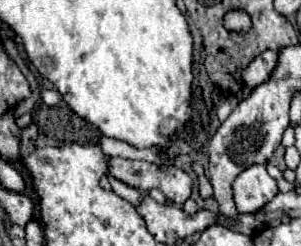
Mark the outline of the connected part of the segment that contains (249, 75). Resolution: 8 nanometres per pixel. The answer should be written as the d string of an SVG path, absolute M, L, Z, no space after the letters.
M265 51L265 53L261 53L259 57L255 57L255 59L251 61L251 65L249 65L249 67L245 69L245 73L243 73L245 85L247 85L249 89L255 89L257 85L269 81L269 77L273 75L273 69L277 67L277 59L279 59L277 51Z

